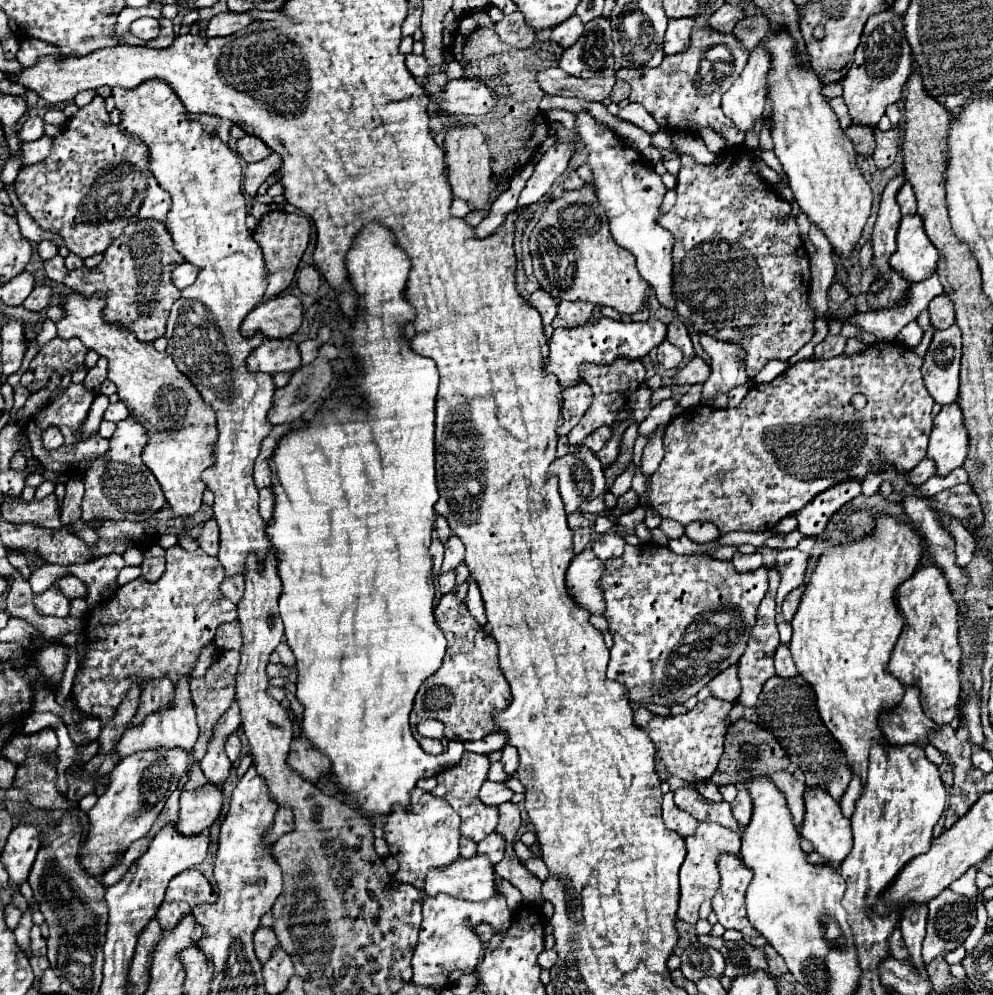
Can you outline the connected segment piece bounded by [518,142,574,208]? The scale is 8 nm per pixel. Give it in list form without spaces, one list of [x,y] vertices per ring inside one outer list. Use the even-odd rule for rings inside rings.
[[[556,142],[552,148],[548,148],[546,154],[536,164],[532,176],[528,178],[524,190],[520,192],[518,206],[522,208],[522,206],[538,202],[552,188],[556,178],[560,178],[564,174],[572,154],[574,154],[574,150],[566,142]]]

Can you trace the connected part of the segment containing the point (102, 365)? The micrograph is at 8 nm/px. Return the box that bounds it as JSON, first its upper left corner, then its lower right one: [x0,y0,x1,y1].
[84,356,108,394]

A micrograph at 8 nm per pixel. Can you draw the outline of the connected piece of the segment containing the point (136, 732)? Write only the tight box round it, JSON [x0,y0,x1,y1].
[114,676,198,758]

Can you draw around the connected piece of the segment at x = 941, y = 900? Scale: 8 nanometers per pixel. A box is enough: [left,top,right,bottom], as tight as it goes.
[922,888,976,964]

